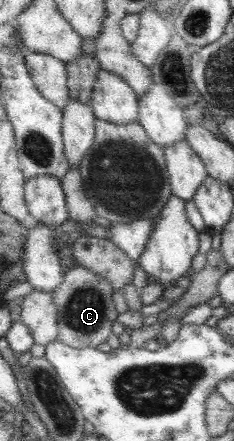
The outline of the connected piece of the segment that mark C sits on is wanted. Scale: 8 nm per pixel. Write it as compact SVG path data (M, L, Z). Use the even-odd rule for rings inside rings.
M79 265L65 273L64 282L53 292L53 297L59 306L59 340L68 346L98 348L102 342L108 343L112 334L112 326L118 318L118 310L112 298L114 290L107 278Z

